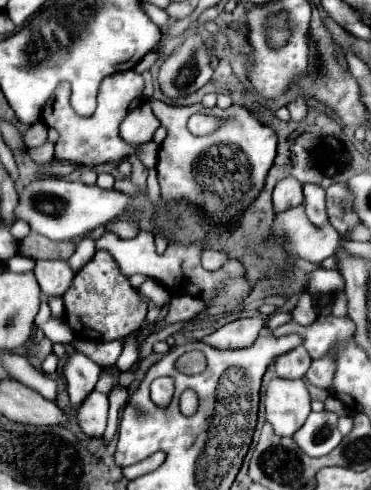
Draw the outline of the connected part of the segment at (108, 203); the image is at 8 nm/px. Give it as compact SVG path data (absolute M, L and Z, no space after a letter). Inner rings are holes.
M36 178L32 184L28 184L20 192L20 204L16 208L16 218L26 220L32 228L32 232L38 232L42 236L48 236L50 240L74 240L84 238L88 232L92 232L98 226L104 226L108 222L114 222L118 216L124 216L128 212L132 198L118 190L104 190L100 186L88 186L78 180L62 180L62 178Z

